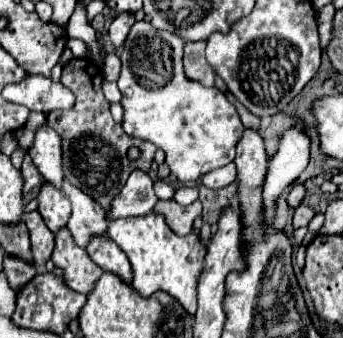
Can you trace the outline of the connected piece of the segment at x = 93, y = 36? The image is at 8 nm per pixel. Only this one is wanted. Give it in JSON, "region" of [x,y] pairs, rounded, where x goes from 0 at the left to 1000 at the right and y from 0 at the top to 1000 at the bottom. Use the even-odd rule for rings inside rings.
{"region":[[[224,6],[224,24],[207,47],[207,59],[195,65],[195,101],[207,112],[236,112],[242,124],[265,130],[271,148],[271,178],[289,178],[289,142],[283,142],[283,95],[265,77],[265,65],[254,59],[254,30],[236,6]]]}

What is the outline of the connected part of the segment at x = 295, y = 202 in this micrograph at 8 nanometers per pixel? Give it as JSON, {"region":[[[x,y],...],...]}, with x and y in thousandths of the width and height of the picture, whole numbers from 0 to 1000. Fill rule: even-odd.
{"region":[[[872,544],[872,550],[854,550],[854,556],[848,556],[848,568],[843,568],[843,580],[837,580],[837,598],[843,598],[843,609],[848,609],[848,615],[866,615],[866,609],[883,598],[889,574],[895,574],[895,562],[883,562],[883,544]]]}

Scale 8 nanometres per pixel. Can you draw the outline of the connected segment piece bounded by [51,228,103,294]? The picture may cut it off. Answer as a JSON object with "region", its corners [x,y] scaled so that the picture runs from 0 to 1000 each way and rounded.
{"region":[[[178,675],[160,692],[160,740],[149,769],[160,787],[190,799],[190,834],[201,834],[201,846],[236,870],[259,870],[283,817],[300,805],[283,781],[271,781],[271,769],[259,769],[254,746],[213,716],[195,675]]]}

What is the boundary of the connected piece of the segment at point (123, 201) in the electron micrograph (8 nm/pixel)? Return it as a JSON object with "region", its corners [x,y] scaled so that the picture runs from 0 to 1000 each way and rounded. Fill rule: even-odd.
{"region":[[[388,503],[370,544],[329,586],[324,615],[312,627],[312,651],[347,645],[347,639],[417,639],[417,633],[434,633],[452,615],[458,592],[464,586],[446,568],[446,533],[423,509]]]}

